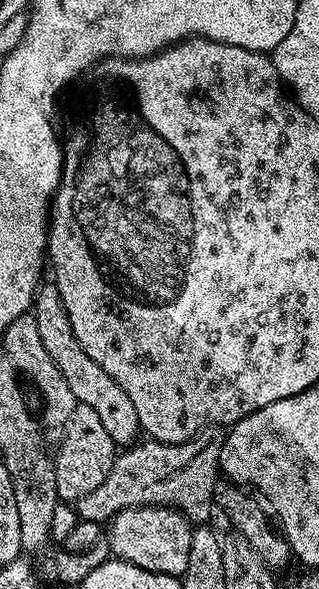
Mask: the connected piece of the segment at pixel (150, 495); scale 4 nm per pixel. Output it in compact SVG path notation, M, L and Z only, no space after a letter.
M213 426L181 444L163 444L148 438L131 445L117 455L106 479L90 490L90 494L75 501L77 517L103 525L127 508L159 506L179 508L193 522L207 521L204 519L211 514L218 492L216 476L221 475L220 451L224 437L219 427Z

